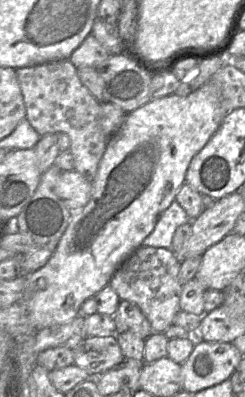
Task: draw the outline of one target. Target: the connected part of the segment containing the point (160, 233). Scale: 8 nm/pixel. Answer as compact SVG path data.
M174 200L161 213L153 231L143 240L142 246L171 249L176 229L190 220L185 210Z

